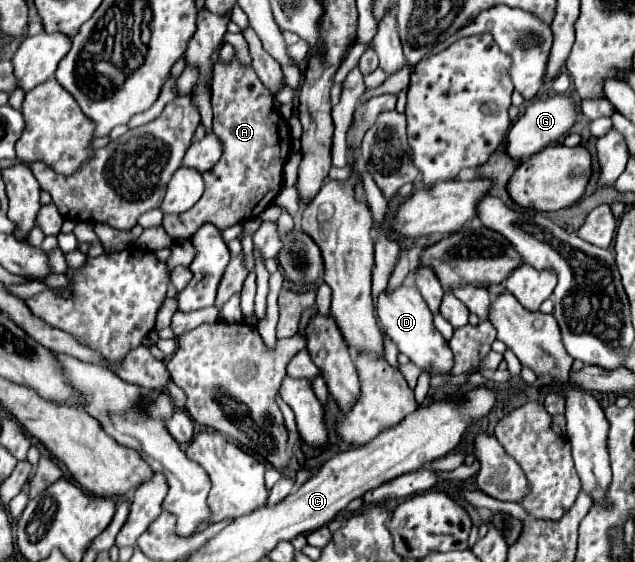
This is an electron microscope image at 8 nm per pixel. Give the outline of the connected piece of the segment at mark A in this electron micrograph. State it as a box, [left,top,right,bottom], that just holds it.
[163,56,291,240]

